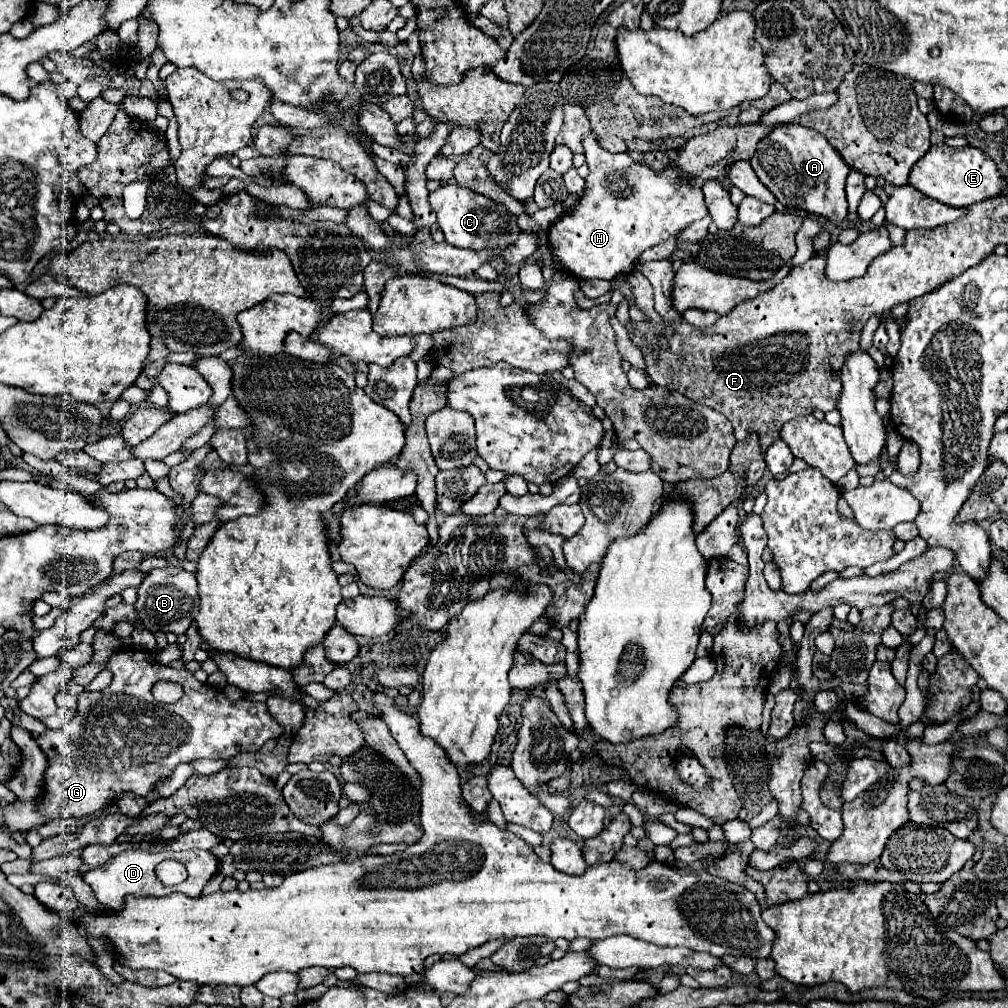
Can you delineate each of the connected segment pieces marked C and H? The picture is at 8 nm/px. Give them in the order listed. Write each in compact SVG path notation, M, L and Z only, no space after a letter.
M458 183L440 185L436 191L428 195L428 203L438 217L438 227L442 229L446 243L460 249L496 249L508 245L514 237L518 237L520 229L516 223L516 215L512 215L504 205L490 201L488 197L474 193L468 187Z
M588 133L582 137L582 147L584 147L586 163L590 167L590 175L586 177L586 195L570 213L566 213L548 231L548 245L552 253L576 279L610 281L620 273L630 273L632 263L640 257L642 251L658 245L660 241L666 241L668 237L678 235L684 227L708 215L700 187L686 185L680 171L666 169L662 173L654 173L652 169L630 159L626 153L614 155L602 149L594 133Z

